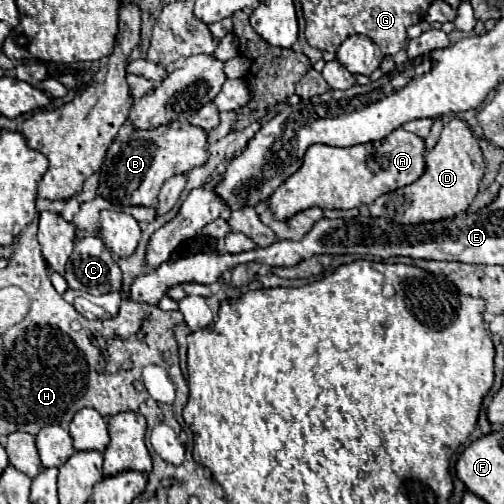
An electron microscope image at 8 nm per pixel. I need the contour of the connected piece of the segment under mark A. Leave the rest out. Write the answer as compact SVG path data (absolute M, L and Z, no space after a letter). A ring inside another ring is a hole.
M402 127L392 131L382 141L354 145L354 147L330 147L312 145L306 151L302 167L288 177L266 201L274 219L286 221L296 213L320 207L320 209L354 209L370 205L384 193L392 193L400 187L414 183L424 173L424 141Z

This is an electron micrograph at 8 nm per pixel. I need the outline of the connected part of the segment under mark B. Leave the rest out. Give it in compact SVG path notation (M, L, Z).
M188 121L168 123L150 131L132 131L126 139L110 145L102 165L102 187L98 187L98 195L114 205L154 207L158 203L158 191L166 179L176 173L188 173L190 169L204 165L206 159L206 131Z

